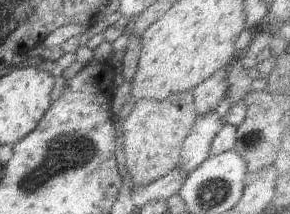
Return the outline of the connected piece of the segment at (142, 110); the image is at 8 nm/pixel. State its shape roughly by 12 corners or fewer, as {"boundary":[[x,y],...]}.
{"boundary":[[192,91],[136,101],[119,153],[137,188],[176,168]]}

